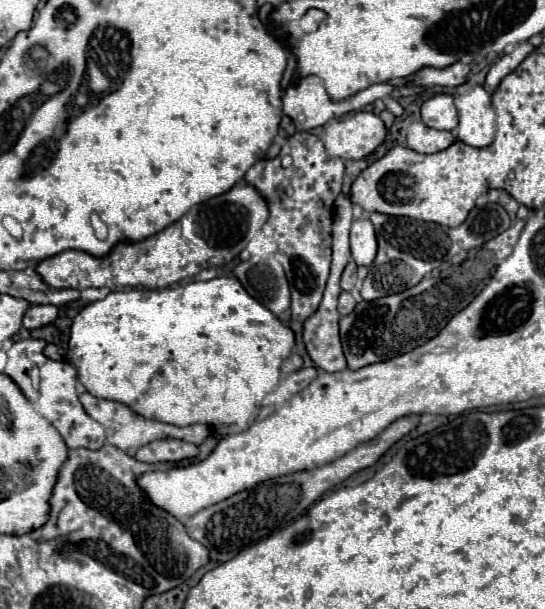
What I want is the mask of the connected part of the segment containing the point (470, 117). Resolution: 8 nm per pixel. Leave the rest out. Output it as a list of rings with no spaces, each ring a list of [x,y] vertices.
[[[473,87],[469,93],[455,99],[459,109],[457,137],[471,145],[485,149],[495,139],[495,111],[491,95],[483,87]]]

